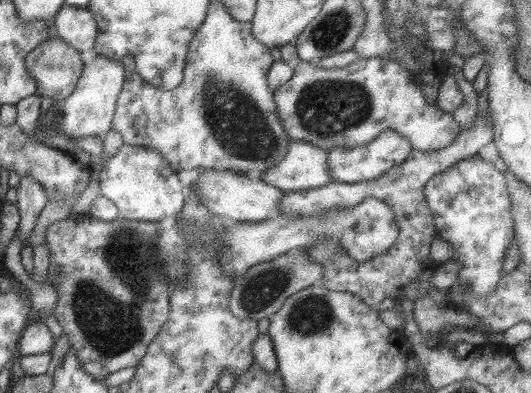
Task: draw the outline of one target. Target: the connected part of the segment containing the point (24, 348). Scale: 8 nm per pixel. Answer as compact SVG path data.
M30 318L19 336L16 355L32 356L48 353L51 346L53 346L52 333L48 327L37 318Z

